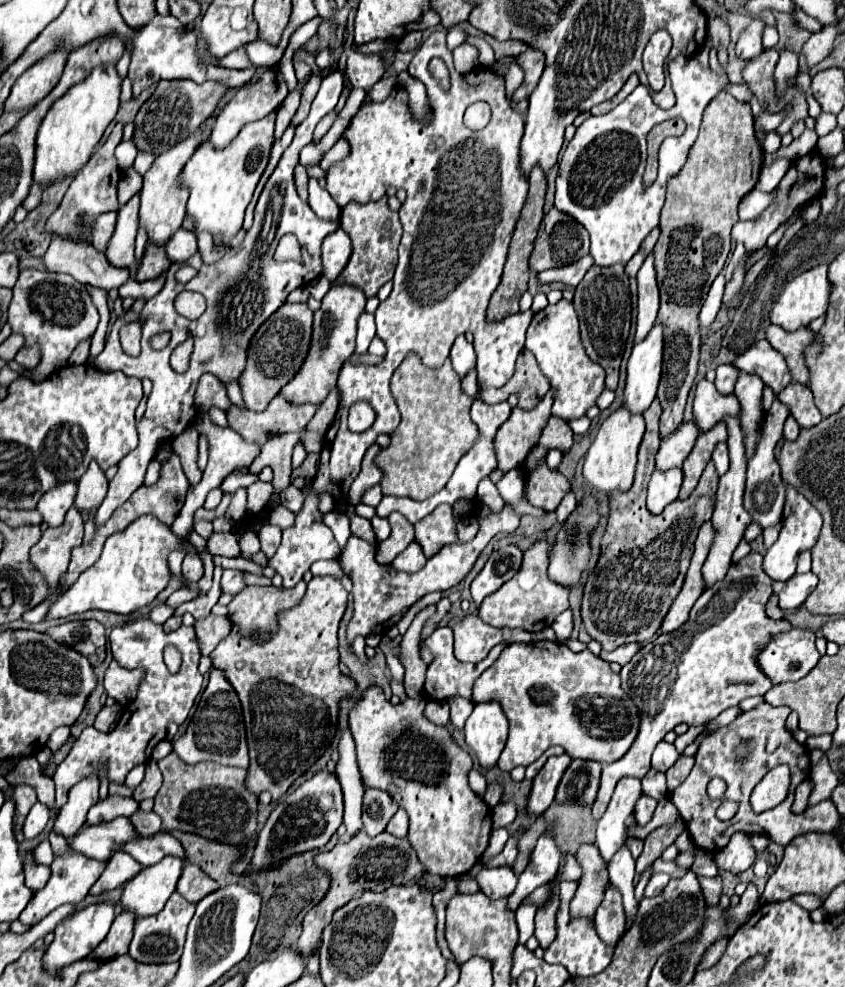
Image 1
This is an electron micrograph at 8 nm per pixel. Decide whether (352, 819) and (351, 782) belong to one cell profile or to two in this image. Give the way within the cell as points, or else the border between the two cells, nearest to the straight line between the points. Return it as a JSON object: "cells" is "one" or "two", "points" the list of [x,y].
{"cells":"one","points":[[352,801]]}

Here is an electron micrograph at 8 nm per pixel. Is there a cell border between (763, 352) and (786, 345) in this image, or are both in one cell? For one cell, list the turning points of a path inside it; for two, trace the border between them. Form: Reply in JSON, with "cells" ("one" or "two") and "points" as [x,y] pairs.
{"cells":"two","points":[[765,339],[786,360],[793,381]]}

